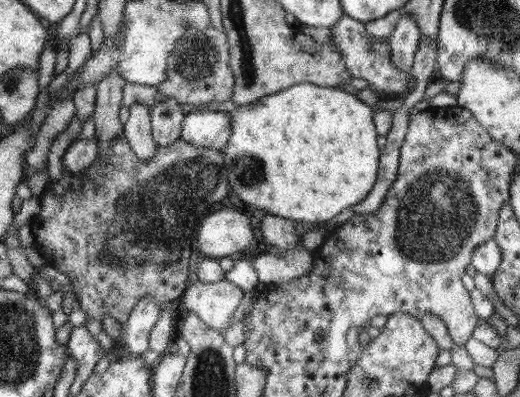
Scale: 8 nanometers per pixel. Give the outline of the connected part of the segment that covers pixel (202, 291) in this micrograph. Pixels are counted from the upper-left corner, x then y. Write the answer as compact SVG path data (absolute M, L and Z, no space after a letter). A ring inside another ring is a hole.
M223 278L217 282L190 283L176 303L181 314L194 313L208 327L224 334L244 292Z

